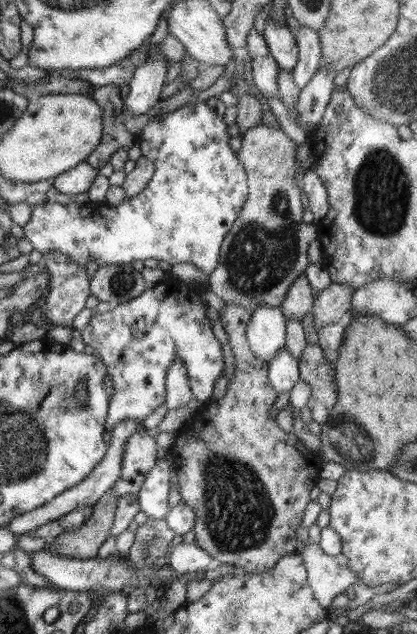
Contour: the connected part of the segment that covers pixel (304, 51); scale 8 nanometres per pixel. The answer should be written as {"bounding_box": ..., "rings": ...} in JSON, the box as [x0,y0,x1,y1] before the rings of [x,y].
{"bounding_box":[292,25,321,89],"rings":[[[300,25],[295,38],[298,46],[298,60],[292,69],[295,85],[303,89],[309,83],[310,77],[318,71],[321,61],[321,43],[318,33],[309,27]]]}

